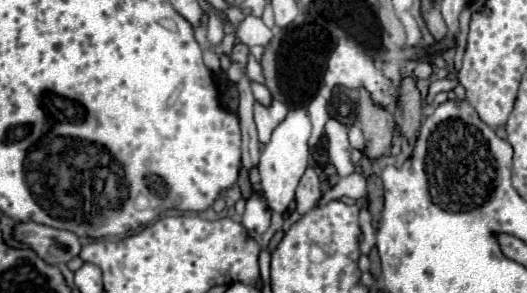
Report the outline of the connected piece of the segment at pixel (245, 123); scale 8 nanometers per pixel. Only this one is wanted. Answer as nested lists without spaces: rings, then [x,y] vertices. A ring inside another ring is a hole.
[[[244,74],[238,82],[238,94],[240,94],[240,128],[242,128],[242,166],[250,170],[258,164],[260,158],[260,142],[256,136],[256,126],[252,120],[252,108],[254,108],[254,96],[250,90],[250,78]]]

